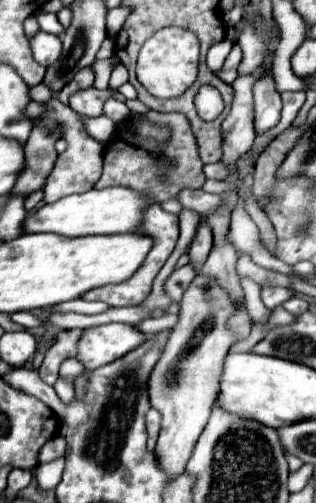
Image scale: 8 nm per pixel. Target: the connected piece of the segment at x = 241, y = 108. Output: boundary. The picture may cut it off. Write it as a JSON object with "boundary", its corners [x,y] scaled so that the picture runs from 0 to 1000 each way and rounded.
{"boundary":[[[797,143],[778,151],[753,151],[747,163],[734,167],[747,179],[747,191],[741,191],[728,227],[715,231],[715,239],[703,247],[703,262],[709,262],[703,322],[715,322],[715,326],[741,326],[804,286],[810,258],[804,258],[797,171],[816,155],[823,155],[823,147],[810,151],[810,143]]]}

